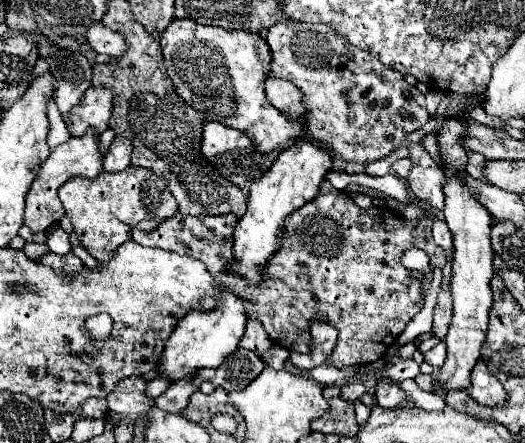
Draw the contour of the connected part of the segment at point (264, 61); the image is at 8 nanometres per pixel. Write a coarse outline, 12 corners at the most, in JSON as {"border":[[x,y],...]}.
{"border":[[174,19],[176,93],[262,153],[306,131],[266,101],[260,35]]}

